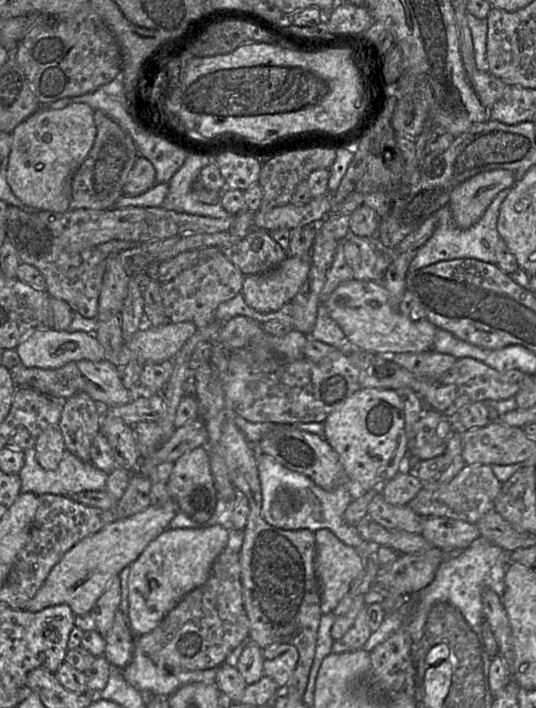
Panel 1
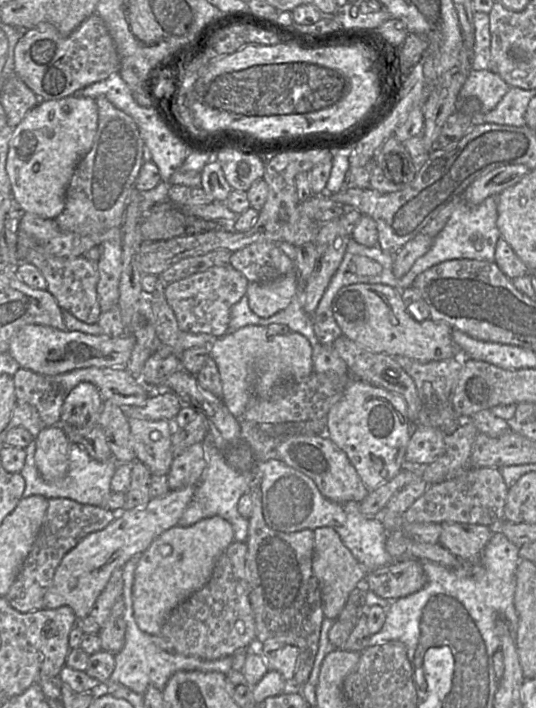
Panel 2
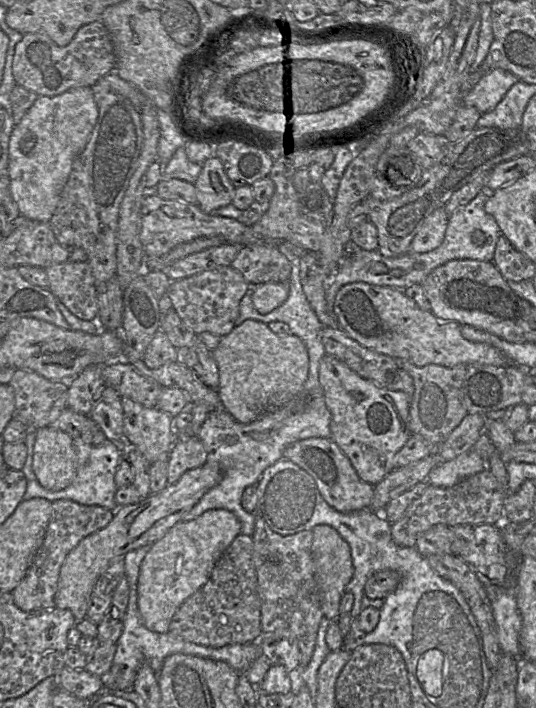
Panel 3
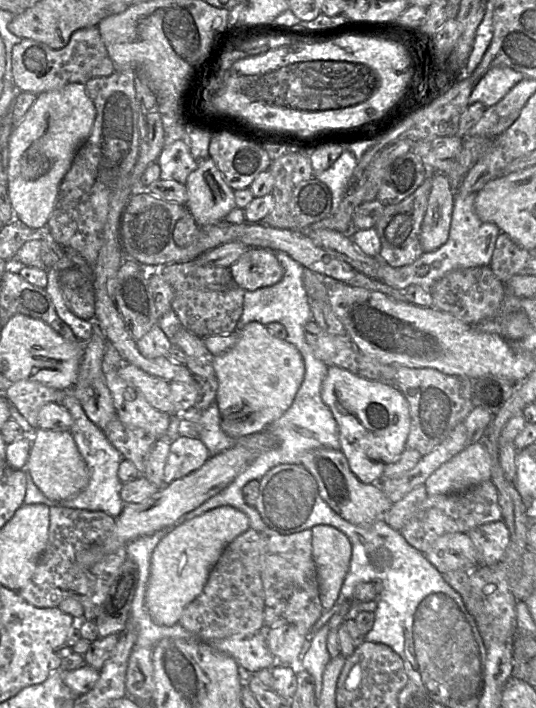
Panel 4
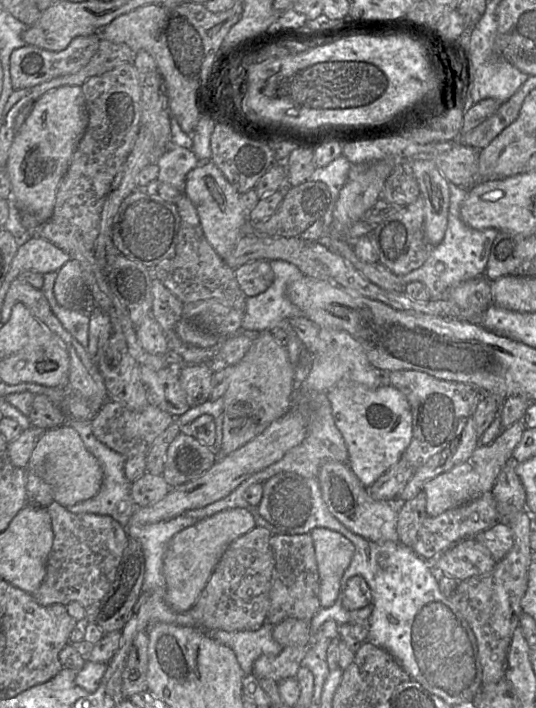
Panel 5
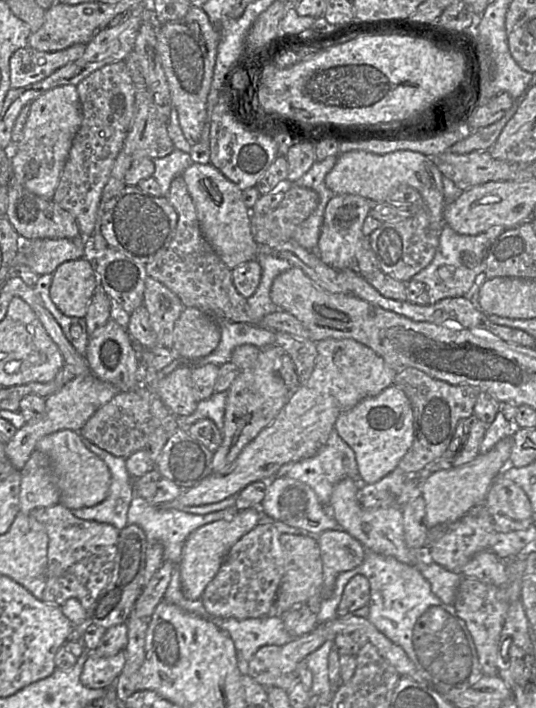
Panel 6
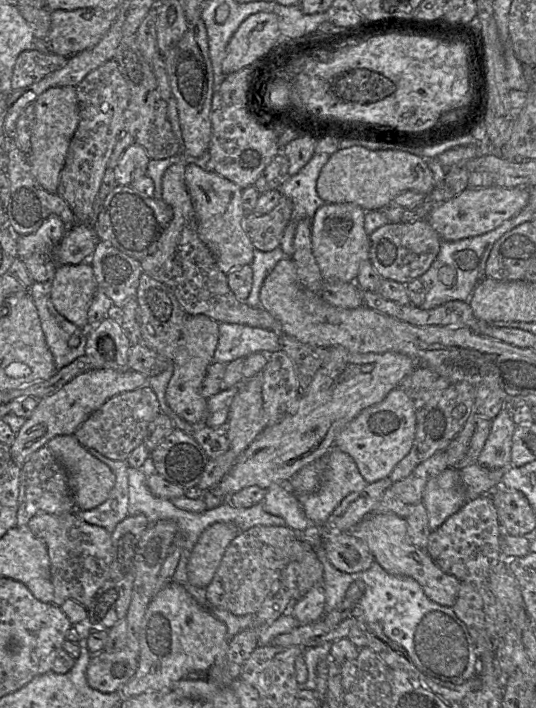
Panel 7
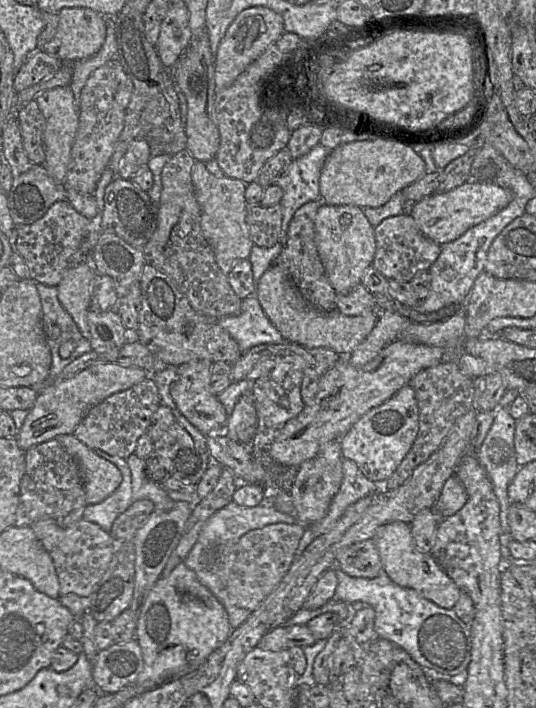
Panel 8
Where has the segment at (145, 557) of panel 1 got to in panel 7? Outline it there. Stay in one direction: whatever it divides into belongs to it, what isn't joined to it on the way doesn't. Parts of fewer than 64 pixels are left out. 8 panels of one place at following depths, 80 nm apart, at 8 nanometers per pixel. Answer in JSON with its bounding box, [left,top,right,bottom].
[188,523,239,588]

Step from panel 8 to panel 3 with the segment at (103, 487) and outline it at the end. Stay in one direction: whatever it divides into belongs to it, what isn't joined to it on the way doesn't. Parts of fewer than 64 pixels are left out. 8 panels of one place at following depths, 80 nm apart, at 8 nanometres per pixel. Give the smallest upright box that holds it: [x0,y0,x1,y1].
[32,427,77,491]

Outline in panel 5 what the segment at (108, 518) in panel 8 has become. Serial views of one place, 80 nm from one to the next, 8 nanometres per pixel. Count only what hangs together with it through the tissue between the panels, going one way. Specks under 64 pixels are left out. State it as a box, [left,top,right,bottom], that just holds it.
[65,419,136,527]

